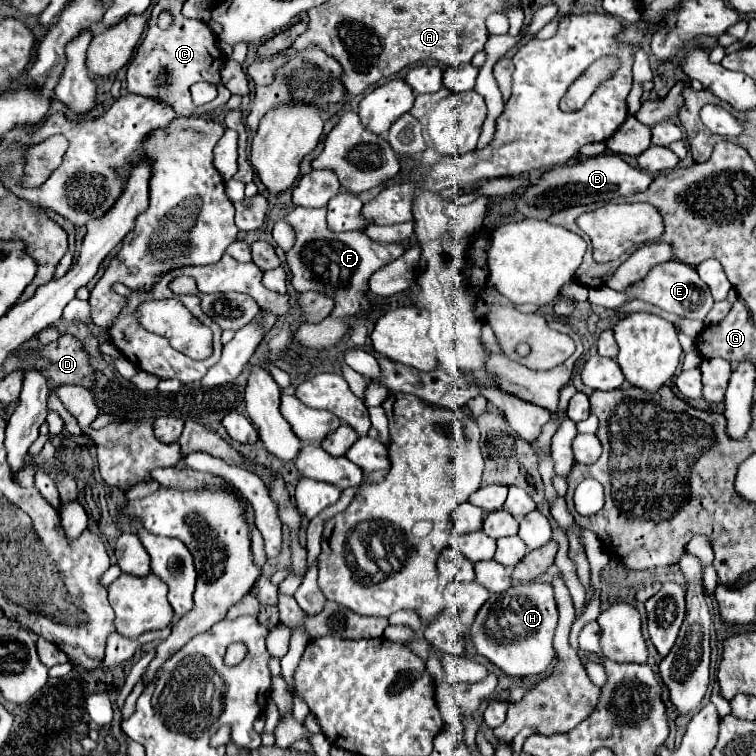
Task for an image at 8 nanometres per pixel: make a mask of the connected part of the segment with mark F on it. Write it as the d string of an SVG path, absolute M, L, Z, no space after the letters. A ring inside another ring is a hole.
M295 207L289 215L285 215L287 223L293 227L295 231L295 243L291 247L291 251L287 251L287 265L291 269L291 285L297 293L305 293L305 291L317 291L317 293L323 293L331 299L335 299L335 307L331 311L329 317L325 317L325 321L317 323L317 325L301 325L293 339L295 343L303 345L303 347L311 347L315 351L325 351L325 349L331 349L335 345L339 345L339 341L345 337L347 333L347 317L353 317L357 315L359 311L369 311L371 309L371 301L367 297L369 293L369 277L381 269L383 265L395 261L397 257L401 257L405 253L405 249L399 245L399 243L375 243L371 241L363 231L347 231L347 233L333 233L327 223L325 223L325 209L303 209L303 207ZM315 265L321 265L325 267L323 273L315 273Z

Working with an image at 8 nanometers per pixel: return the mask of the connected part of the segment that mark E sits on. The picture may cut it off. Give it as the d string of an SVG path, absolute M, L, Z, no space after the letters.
M669 261L663 265L657 265L645 279L633 283L631 287L627 287L627 291L613 291L609 287L599 287L599 289L589 289L589 303L591 305L603 305L609 309L617 309L627 301L633 299L641 299L647 301L667 313L675 313L679 317L687 317L687 319L697 319L703 321L705 315L711 311L713 307L713 297L709 287L699 279L695 267L681 263L681 261Z

